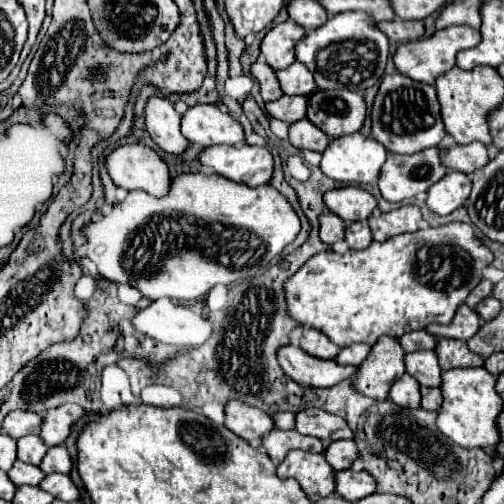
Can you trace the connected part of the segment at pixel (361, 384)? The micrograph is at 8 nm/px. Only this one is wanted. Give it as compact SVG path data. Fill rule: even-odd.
M381 336L353 376L353 388L373 400L387 400L391 384L405 374L403 348L391 336Z

